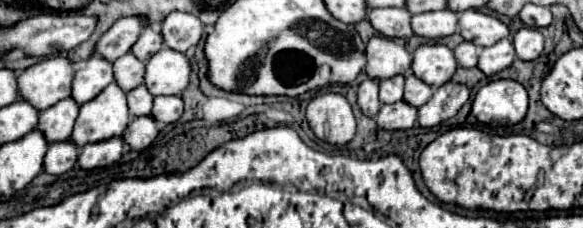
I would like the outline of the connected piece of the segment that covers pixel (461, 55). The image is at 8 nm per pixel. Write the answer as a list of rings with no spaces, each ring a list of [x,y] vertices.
[[[463,41],[461,45],[457,45],[457,49],[453,51],[455,53],[455,59],[461,67],[475,67],[477,65],[477,59],[479,59],[479,47],[469,43],[469,41]]]

